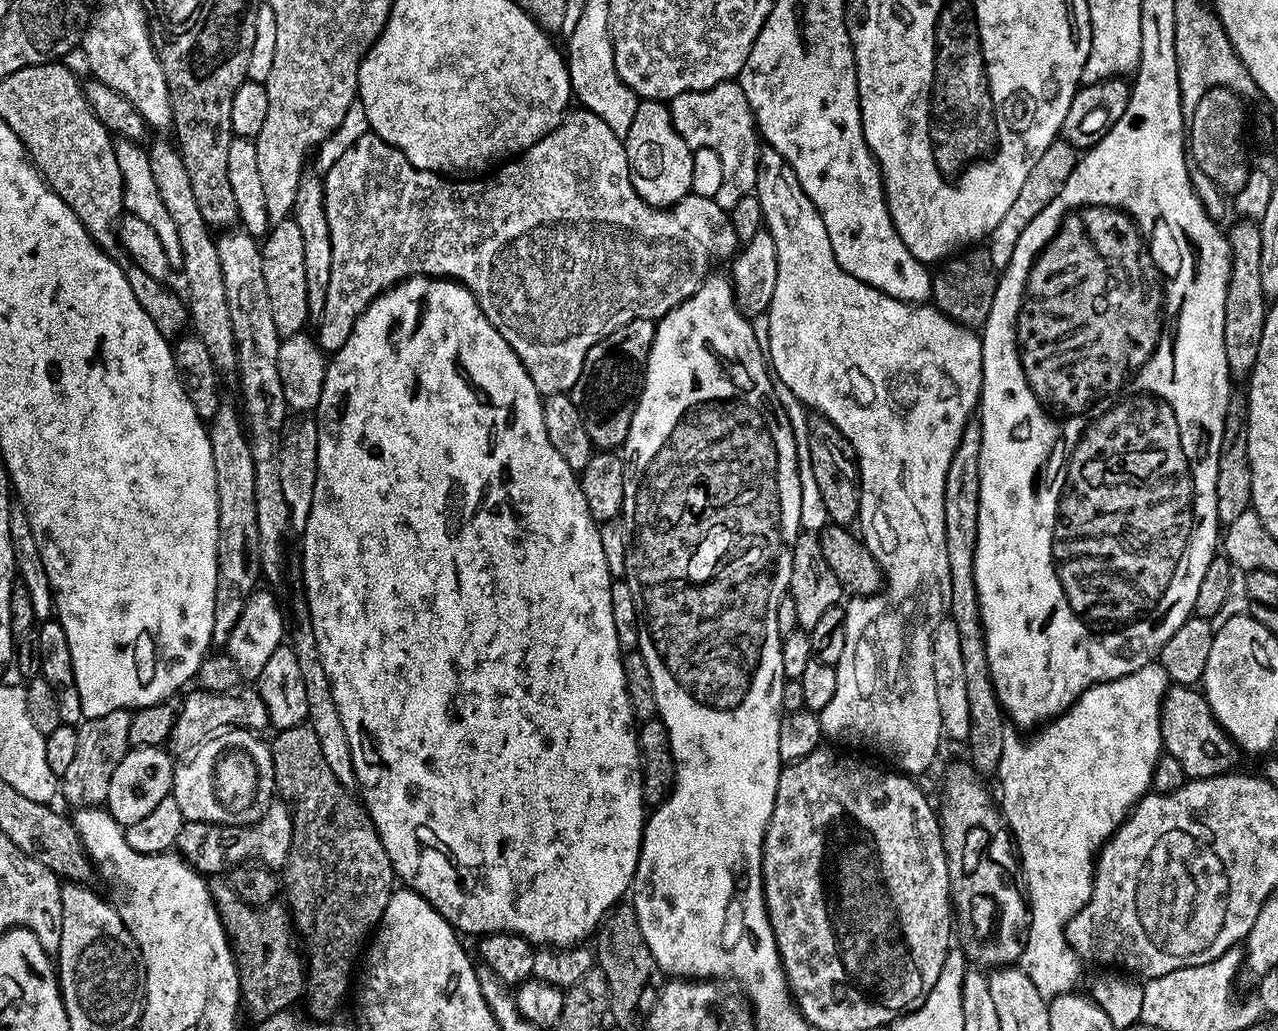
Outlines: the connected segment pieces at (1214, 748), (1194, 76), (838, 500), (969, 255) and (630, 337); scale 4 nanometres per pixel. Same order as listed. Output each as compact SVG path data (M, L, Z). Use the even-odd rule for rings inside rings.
M1169 687L1162 712L1162 727L1167 755L1172 755L1180 763L1180 768L1188 775L1189 781L1226 776L1235 769L1232 767L1236 764L1237 741L1216 721L1208 699L1195 687Z
M1207 7L1201 12L1182 10L1182 59L1179 62L1180 79L1187 82L1194 93L1201 91L1206 95L1212 88L1229 88L1244 98L1261 95L1259 86L1232 47L1223 24Z
M812 418L816 420L812 420L808 424L808 448L806 444L806 456L808 459L808 456L810 459L812 459L812 476L814 479L816 479L816 488L818 491L820 491L820 500L822 503L824 503L824 508L826 511L828 511L828 516L833 525L836 526L852 526L859 521L860 518L860 463L856 460L856 451L854 450L854 446L851 444L851 442L844 437L842 434L842 430L838 430L838 426L834 426L832 423L830 423L828 420L825 420L823 418Z
M968 250L949 259L939 269L941 272L935 273L932 300L935 307L939 308L944 315L949 316L955 324L961 324L964 328L980 330L990 318L990 310L994 310L994 298L998 294L1002 272L1001 269L994 266L991 251L976 251L980 250Z
M635 320L630 322L630 326L607 336L592 352L586 384L588 380L588 388L596 396L582 400L582 408L586 413L588 433L597 449L620 450L628 443L632 414L637 406L633 397L641 391L642 373L648 367L648 353L656 341L657 327L657 321L654 320ZM607 388L616 396L600 396ZM628 396L632 396L632 400Z

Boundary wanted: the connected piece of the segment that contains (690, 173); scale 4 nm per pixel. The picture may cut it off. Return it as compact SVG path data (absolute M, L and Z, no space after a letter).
M645 100L638 106L634 124L630 126L626 137L628 161L632 185L637 194L652 208L674 208L688 196L693 195L696 184L696 160L694 149L678 134L672 121L672 110L667 103L659 100Z

